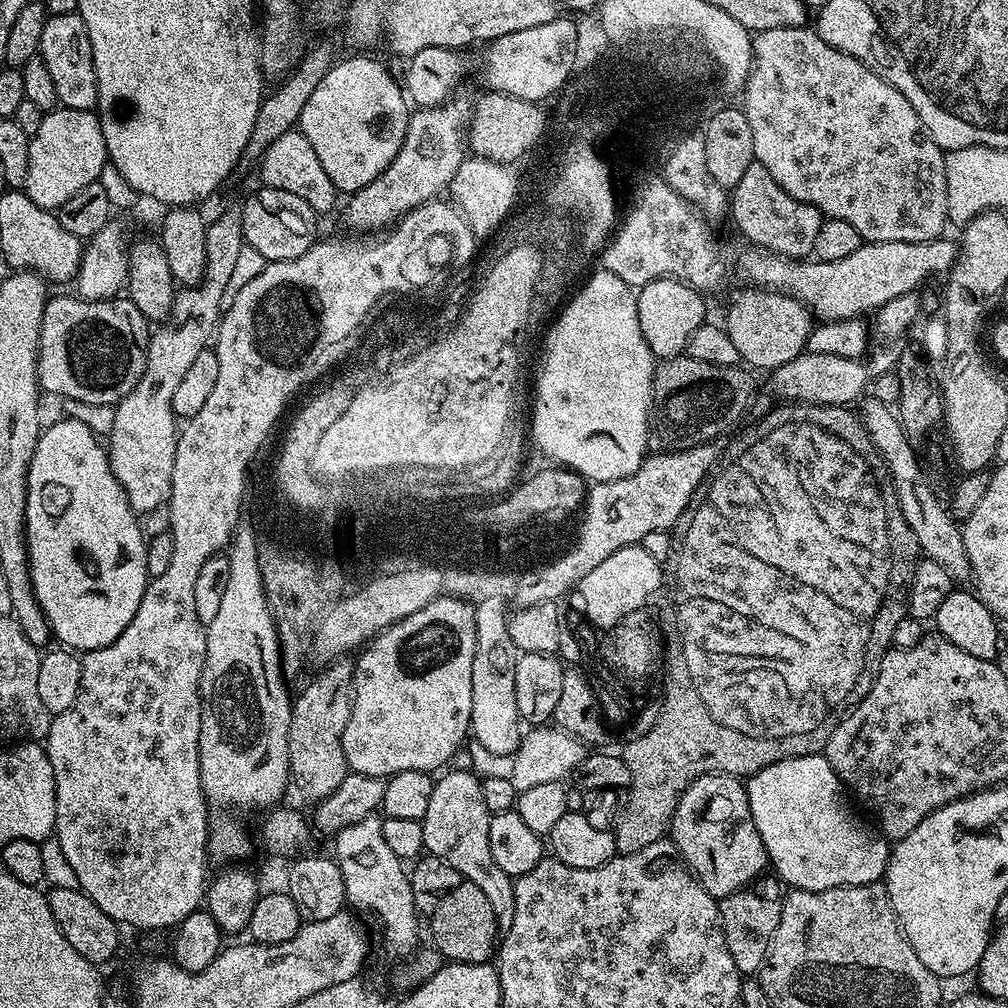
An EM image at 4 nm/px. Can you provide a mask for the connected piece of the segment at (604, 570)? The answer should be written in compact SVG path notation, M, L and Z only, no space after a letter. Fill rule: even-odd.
M620 548L576 584L570 593L570 601L600 630L607 630L626 614L649 603L647 600L660 588L660 576L662 580L661 561L650 558L644 548Z

